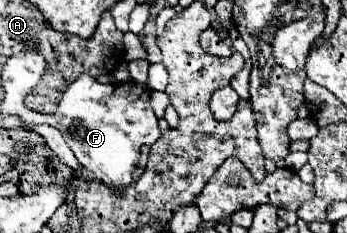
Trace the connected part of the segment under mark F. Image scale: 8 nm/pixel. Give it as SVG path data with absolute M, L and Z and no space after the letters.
M161 63L149 67L149 79L145 85L137 85L131 81L103 85L91 75L81 75L63 93L63 99L53 115L25 111L23 115L19 115L19 119L31 125L47 123L59 129L79 163L97 181L105 183L111 189L125 189L133 183L131 173L139 163L141 145L153 145L161 137L157 117L149 105L151 91L147 89L147 85L161 85L161 91L164 92L167 81L167 69Z

